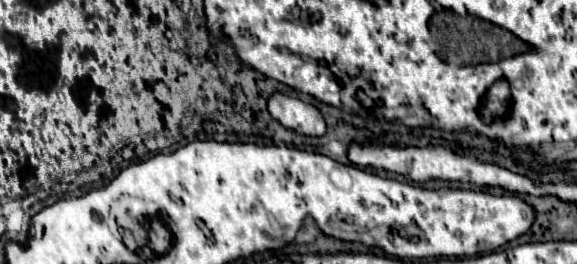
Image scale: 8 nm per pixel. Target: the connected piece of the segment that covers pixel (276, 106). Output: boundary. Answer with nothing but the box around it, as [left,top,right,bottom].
[269,92,325,136]

